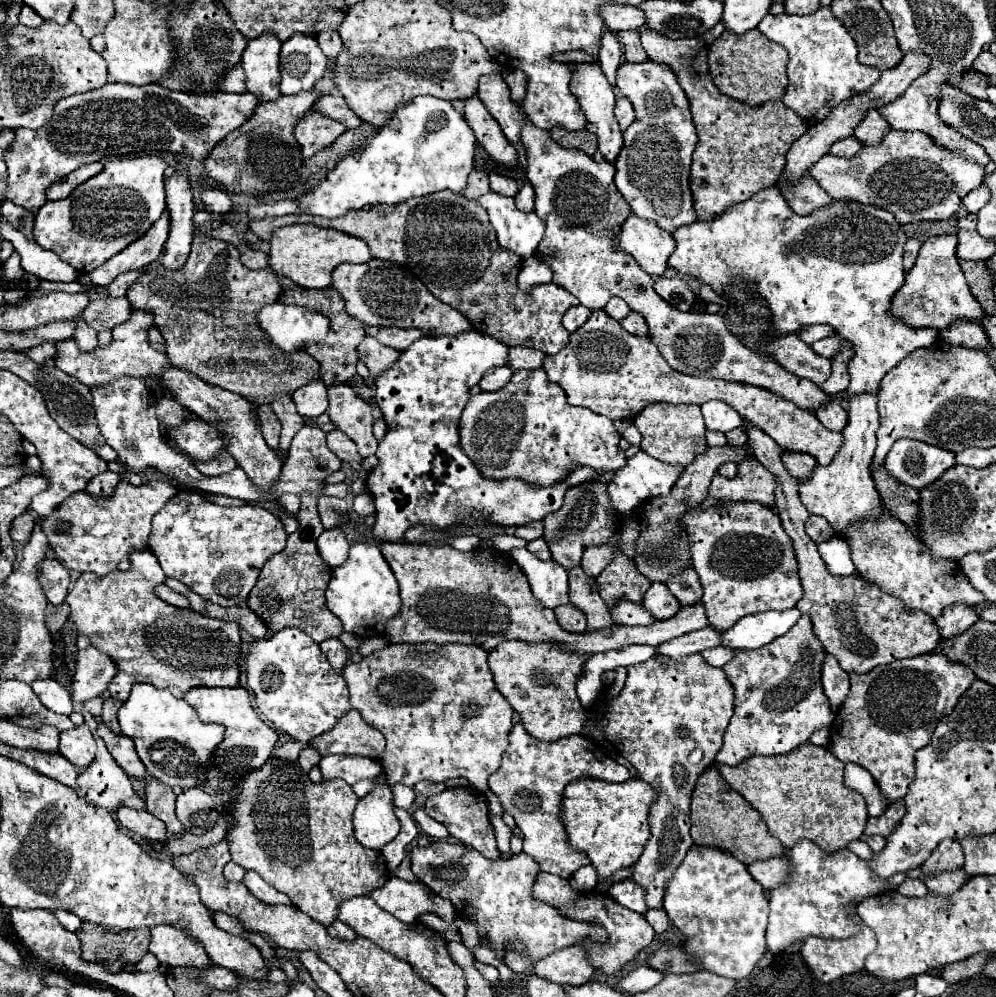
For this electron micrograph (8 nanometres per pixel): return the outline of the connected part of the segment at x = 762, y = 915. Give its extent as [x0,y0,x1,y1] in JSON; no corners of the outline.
[663,846,769,980]

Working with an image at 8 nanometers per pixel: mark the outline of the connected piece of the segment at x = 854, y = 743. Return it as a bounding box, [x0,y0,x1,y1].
[829,654,975,804]

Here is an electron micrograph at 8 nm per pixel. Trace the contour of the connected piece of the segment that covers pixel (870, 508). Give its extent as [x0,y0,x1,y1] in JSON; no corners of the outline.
[799,392,883,536]

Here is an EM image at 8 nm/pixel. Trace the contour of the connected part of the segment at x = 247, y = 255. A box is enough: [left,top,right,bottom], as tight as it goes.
[241,248,267,270]

